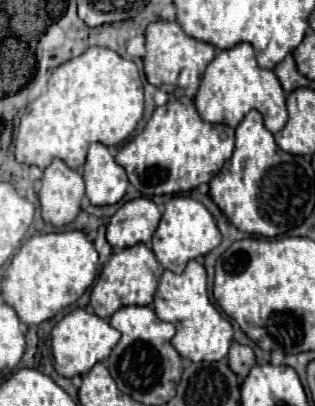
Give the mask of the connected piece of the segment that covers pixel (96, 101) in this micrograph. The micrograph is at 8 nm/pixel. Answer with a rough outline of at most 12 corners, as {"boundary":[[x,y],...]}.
{"boundary":[[92,46],[20,120],[16,160],[86,162],[144,114],[138,68]]}

